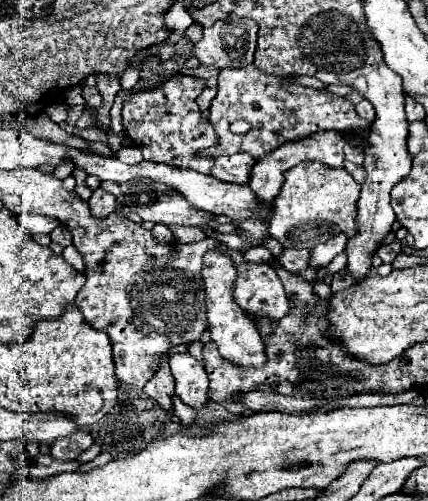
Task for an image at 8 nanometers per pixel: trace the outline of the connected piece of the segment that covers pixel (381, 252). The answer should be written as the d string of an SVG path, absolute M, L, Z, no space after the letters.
M391 241L389 245L383 245L377 249L377 255L381 257L383 263L393 263L393 259L397 257L397 253L401 253L401 241Z

